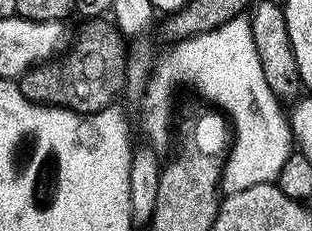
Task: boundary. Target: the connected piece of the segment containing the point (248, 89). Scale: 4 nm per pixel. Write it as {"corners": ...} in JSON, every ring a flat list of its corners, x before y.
{"corners":[[237,16,230,19,221,26,214,27,207,34,195,34,193,38,185,38,177,41,176,46,164,59,162,57,155,63,155,70,152,71,152,77,148,81,147,89,142,94,144,100,144,122,152,130,164,130,168,126,168,109,172,106,172,93,175,92,176,86,189,86,192,90,197,90,202,97,208,101,217,111,223,113,224,117,230,123,230,149,224,160,224,170,220,174,220,189,225,195,233,194,234,192,243,192,246,188,254,188,254,184,266,184,267,182,275,183,278,172,282,172,282,164,286,164,286,160,294,153,294,139,292,136,292,128,289,119,286,117,285,107,282,105,279,98,274,96,274,92,270,92,270,84,266,84,266,75,262,72,262,63,258,60,258,52,254,48,254,36,252,35,252,24,247,17]]}

